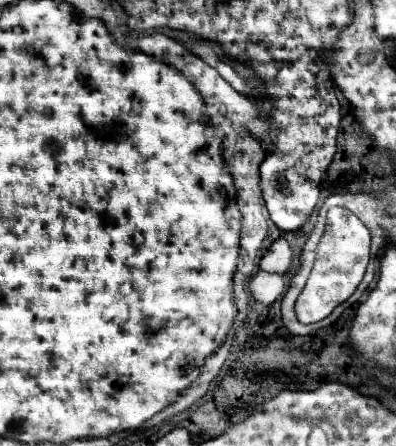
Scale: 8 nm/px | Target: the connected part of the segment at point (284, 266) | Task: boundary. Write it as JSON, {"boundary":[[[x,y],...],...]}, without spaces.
{"boundary":[[[278,238],[276,242],[272,242],[268,252],[260,260],[260,270],[264,272],[284,274],[290,270],[290,266],[292,266],[292,250],[284,238]]]}

